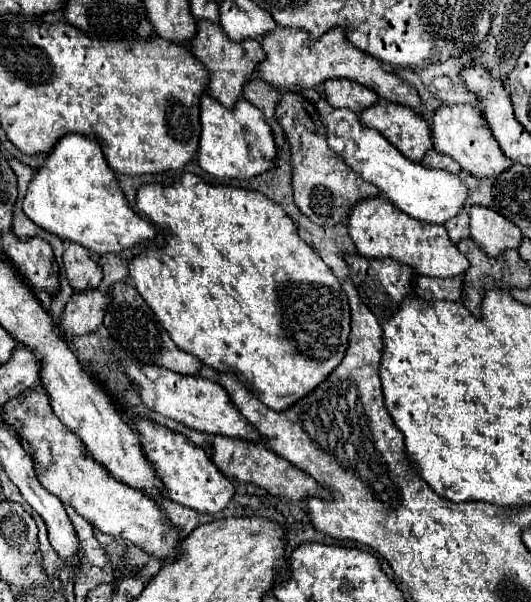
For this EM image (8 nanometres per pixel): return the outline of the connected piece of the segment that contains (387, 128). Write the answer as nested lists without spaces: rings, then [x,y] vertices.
[[[376,104],[360,114],[364,126],[372,126],[396,146],[412,162],[420,162],[422,156],[432,148],[430,126],[426,120],[408,106],[400,104]]]

